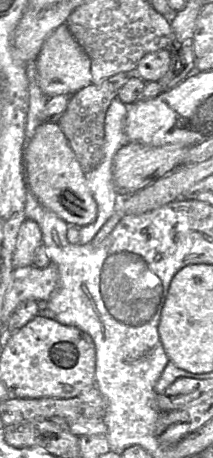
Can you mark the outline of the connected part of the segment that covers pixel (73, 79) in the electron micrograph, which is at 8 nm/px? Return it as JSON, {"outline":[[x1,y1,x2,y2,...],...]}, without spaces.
{"outline":[[61,24,45,39,36,58,37,81,48,97,60,94,72,95,91,84,91,60,76,41,67,24]]}

